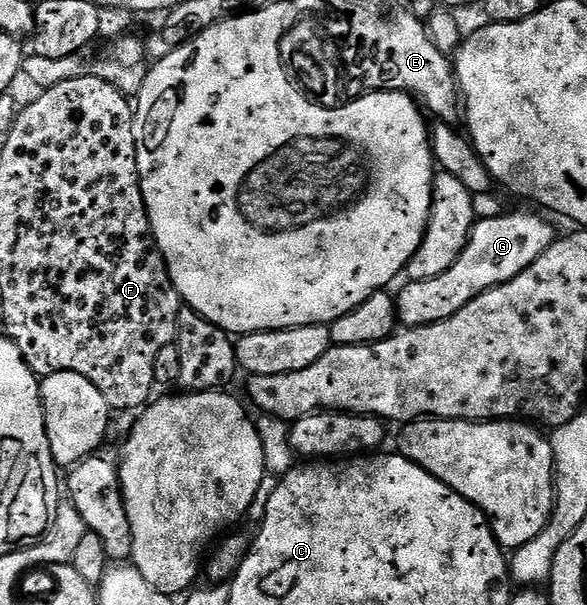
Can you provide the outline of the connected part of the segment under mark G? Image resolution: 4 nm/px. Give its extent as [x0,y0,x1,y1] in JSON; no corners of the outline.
[395,211,558,329]

